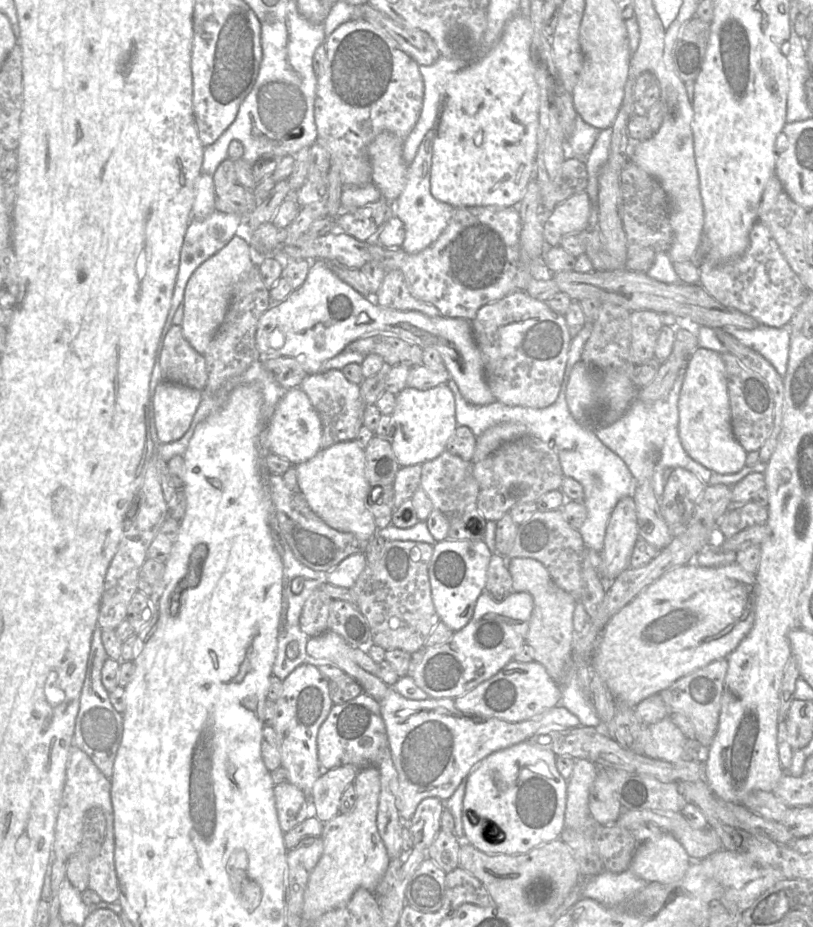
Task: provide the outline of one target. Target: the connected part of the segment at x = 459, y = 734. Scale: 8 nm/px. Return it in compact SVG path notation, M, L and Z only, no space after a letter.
M389 686L384 698L379 702L385 722L388 744L397 770L400 786L400 817L409 822L419 803L428 797L448 800L460 783L488 755L526 741L538 730L545 727L574 728L580 726L579 719L562 705L557 705L521 722L508 722L493 716L467 713L459 710L451 698L407 699Z

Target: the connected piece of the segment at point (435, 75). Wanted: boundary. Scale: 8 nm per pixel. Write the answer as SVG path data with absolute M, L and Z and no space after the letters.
M440 56L432 65L419 66L424 83L423 103L415 127L403 141L403 159L406 164L412 163L424 136L433 128L448 81L472 62Z

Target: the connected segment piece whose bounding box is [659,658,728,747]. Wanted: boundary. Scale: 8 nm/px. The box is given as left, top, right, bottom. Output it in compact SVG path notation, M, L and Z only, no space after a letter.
M719 659L707 666L676 680L670 687L662 690L659 695L671 713L686 716L695 728L696 740L709 747L717 731L721 711L721 698L724 680L728 669L727 659Z

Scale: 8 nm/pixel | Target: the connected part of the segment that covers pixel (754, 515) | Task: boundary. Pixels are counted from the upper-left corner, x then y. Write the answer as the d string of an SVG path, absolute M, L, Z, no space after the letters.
M752 500L745 504L730 504L717 520L716 527L725 538L730 538L746 528L766 524L767 519L768 507Z

